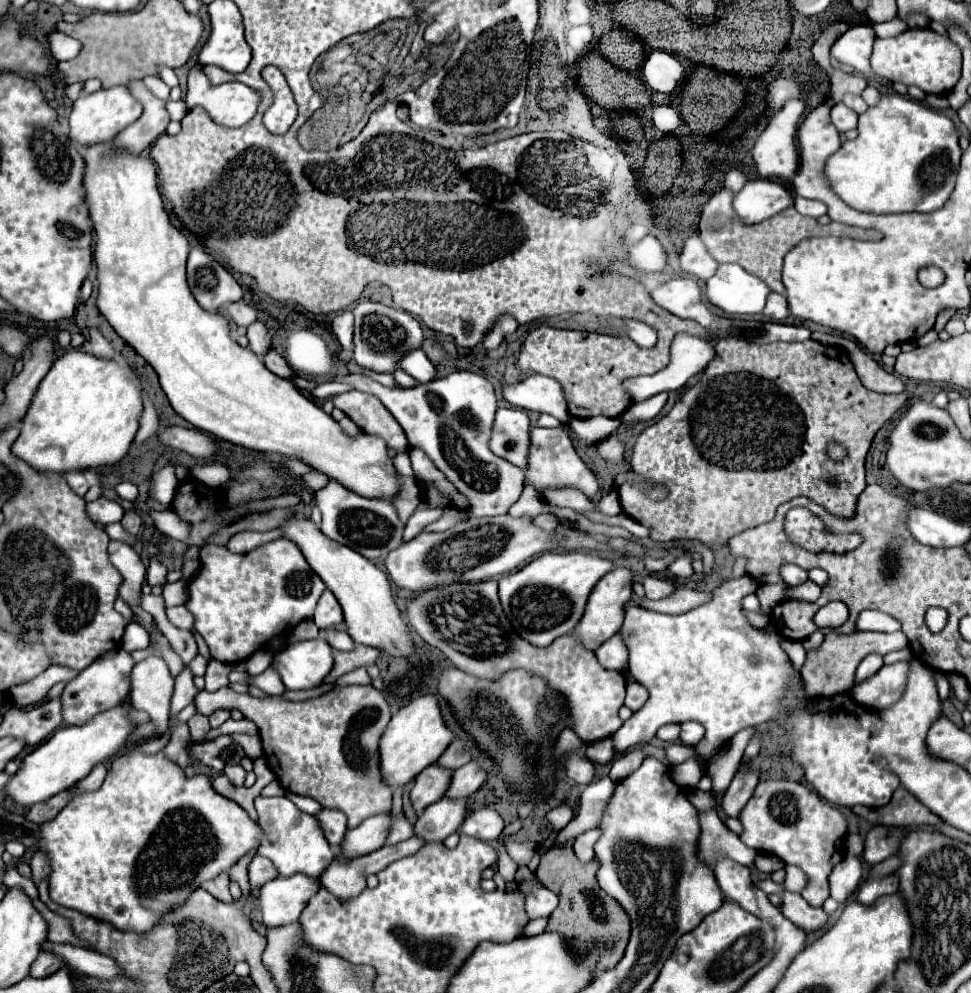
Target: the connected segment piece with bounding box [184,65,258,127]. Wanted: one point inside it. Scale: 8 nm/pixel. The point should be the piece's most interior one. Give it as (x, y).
(232, 104)

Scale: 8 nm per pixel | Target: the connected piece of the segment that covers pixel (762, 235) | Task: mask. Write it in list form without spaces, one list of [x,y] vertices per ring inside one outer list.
[[[722,189],[718,191],[704,207],[702,207],[702,219],[700,219],[700,239],[706,245],[710,257],[714,257],[718,263],[738,263],[744,267],[750,275],[760,277],[774,293],[784,293],[780,273],[782,273],[782,259],[788,251],[792,251],[802,239],[812,237],[824,237],[824,235],[838,235],[838,237],[862,237],[868,239],[868,233],[862,229],[846,227],[846,225],[818,225],[816,219],[798,215],[794,209],[784,209],[776,217],[770,217],[756,225],[742,225],[740,219],[732,213],[732,191]]]

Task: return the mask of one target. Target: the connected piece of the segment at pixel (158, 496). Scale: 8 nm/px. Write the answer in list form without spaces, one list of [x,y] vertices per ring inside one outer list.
[[[164,465],[154,475],[154,499],[160,503],[170,503],[178,489],[178,479],[174,475],[174,465]]]

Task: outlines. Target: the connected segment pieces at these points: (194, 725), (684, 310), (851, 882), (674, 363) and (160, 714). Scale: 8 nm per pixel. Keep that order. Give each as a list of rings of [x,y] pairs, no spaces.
[[[196,713],[196,715],[188,721],[188,727],[190,727],[190,733],[192,733],[194,739],[202,739],[202,737],[206,735],[206,731],[210,729],[210,725],[208,725],[208,717]]]
[[[672,279],[654,289],[650,289],[650,297],[656,305],[664,307],[676,317],[694,319],[702,327],[706,327],[708,335],[716,335],[716,331],[728,331],[728,319],[718,319],[710,313],[700,295],[700,285],[696,279]]]
[[[846,855],[830,873],[830,897],[838,903],[844,903],[846,897],[860,885],[862,879],[862,863],[854,855]]]
[[[678,333],[674,338],[670,348],[670,365],[666,369],[662,369],[660,373],[654,373],[654,375],[648,375],[648,377],[634,377],[634,379],[628,379],[624,383],[624,387],[630,391],[634,403],[638,401],[644,401],[656,393],[662,393],[662,391],[674,391],[674,389],[680,389],[684,387],[684,383],[690,379],[690,377],[700,373],[706,363],[712,359],[714,351],[712,351],[712,345],[708,341],[702,341],[703,339],[698,336],[689,334]]]
[[[146,657],[136,663],[132,669],[132,689],[130,701],[136,709],[144,709],[152,723],[158,725],[158,731],[168,727],[170,717],[170,699],[174,691],[174,677],[168,671],[168,665],[160,657]]]

